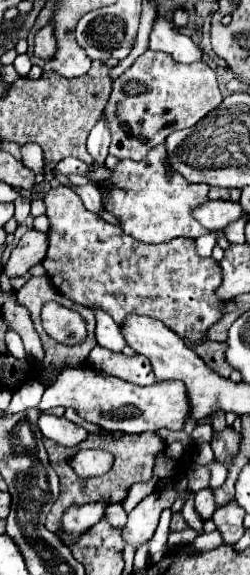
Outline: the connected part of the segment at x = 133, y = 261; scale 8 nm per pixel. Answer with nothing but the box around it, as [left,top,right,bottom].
[45,185,225,343]

